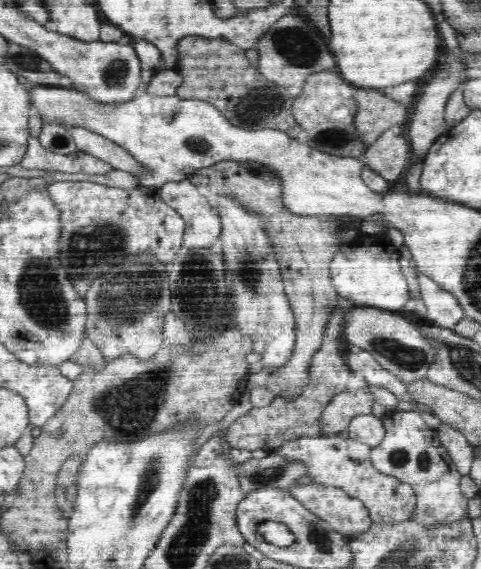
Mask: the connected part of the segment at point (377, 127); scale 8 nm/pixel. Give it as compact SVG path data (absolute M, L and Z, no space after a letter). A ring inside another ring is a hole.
M357 88L353 97L358 106L357 112L355 113L355 129L357 129L358 140L367 147L375 142L382 132L392 128L400 128L405 124L405 120L407 120L408 106L395 102L395 100L391 100L387 96L383 96L381 90Z

